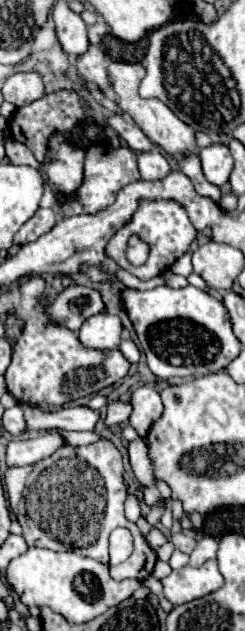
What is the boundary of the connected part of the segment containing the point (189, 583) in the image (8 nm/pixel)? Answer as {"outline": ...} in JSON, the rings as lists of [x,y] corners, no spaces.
{"outline":[[[209,560],[201,568],[185,566],[181,570],[173,570],[169,576],[161,578],[161,584],[165,598],[177,606],[215,592],[223,586],[223,578],[215,560]]]}

